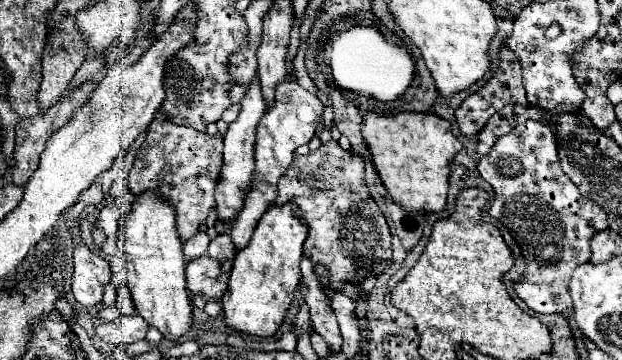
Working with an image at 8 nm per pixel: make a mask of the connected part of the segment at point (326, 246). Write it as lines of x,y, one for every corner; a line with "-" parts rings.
329,141
305,157
293,155
293,163
277,183
277,189
277,205
295,201
299,207
297,217
305,219
309,227
309,239
303,249
313,265
327,265
329,287
339,289
345,281
363,283
365,277
387,269
391,263
391,233
381,209
367,191
359,155
345,153
337,141

